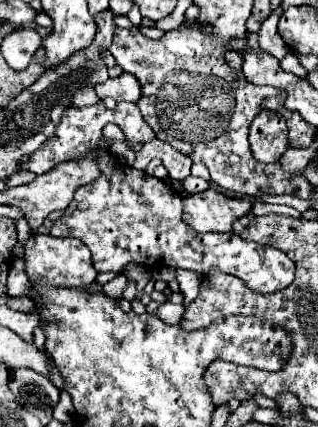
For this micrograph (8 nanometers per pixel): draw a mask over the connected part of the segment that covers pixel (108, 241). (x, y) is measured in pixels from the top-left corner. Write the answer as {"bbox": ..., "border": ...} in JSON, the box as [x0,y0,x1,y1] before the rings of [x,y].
{"bbox":[50,154,294,292],"border":[[[98,154],[98,166],[102,176],[76,190],[62,220],[56,220],[50,230],[50,236],[82,240],[92,252],[96,272],[120,272],[130,262],[188,268],[198,274],[220,270],[238,276],[256,292],[276,292],[294,280],[294,262],[272,246],[246,242],[232,232],[194,232],[182,222],[182,198],[158,178],[118,164],[110,154]]]}

